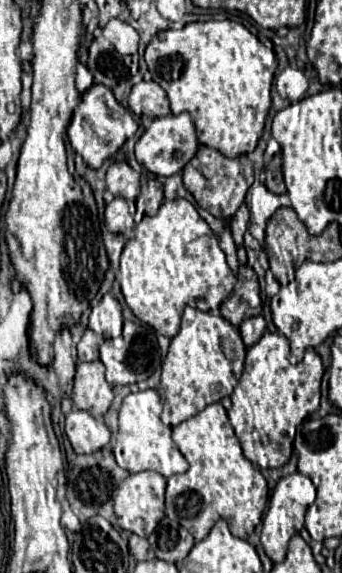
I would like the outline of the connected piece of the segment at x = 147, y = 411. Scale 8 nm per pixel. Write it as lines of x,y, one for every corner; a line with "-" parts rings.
141,390
141,392
131,392
127,398
123,398
121,410
119,410
119,430
115,434
115,444
113,444
113,454
115,460
121,468
127,472
143,472
143,470
153,470
159,472
161,476
169,478
173,474
181,474
187,470
187,460
171,440
171,428
163,426
161,422
161,410
163,402
157,390

